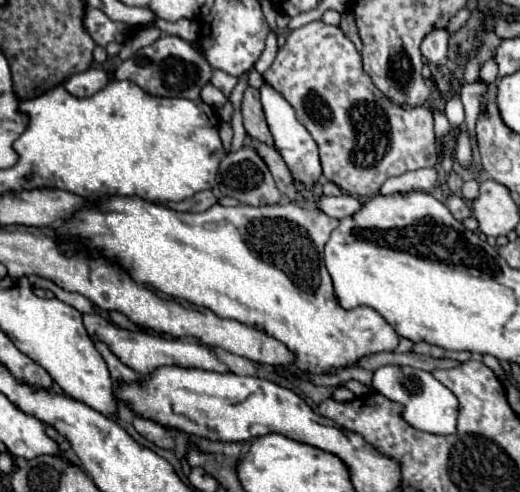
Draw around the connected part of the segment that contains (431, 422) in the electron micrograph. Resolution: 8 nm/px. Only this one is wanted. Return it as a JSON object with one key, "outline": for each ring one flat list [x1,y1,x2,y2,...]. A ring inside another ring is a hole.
{"outline":[[386,365,374,371,372,387,388,397,390,401,402,403,404,410,403,419,414,429,432,433,432,435,450,435,456,431,456,419,458,419,458,399,454,393,444,387,440,381,432,377,428,371,420,371,414,367,394,367]]}

